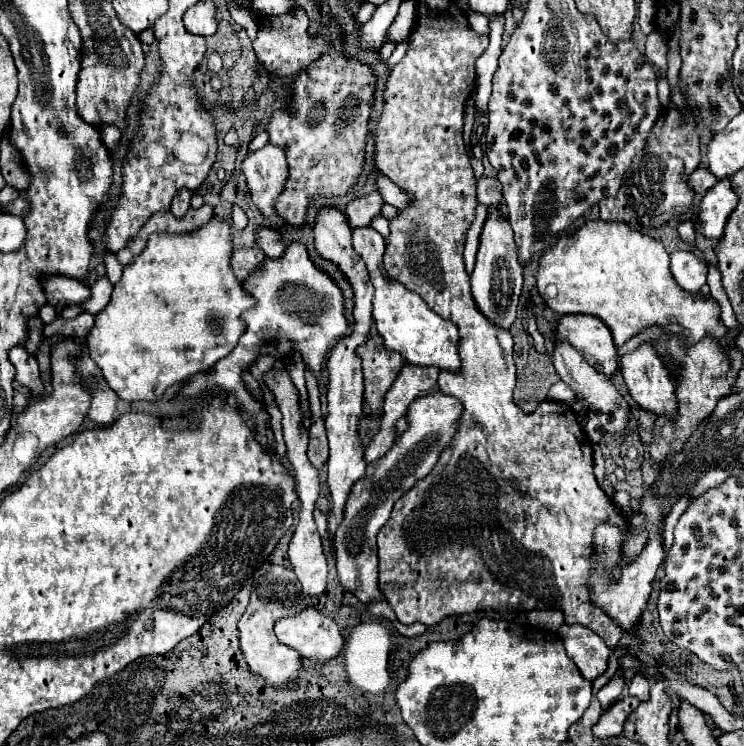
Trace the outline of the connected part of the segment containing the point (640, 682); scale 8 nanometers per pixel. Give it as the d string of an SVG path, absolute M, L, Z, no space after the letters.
M638 674L638 676L634 676L634 678L630 680L628 692L630 692L630 696L636 696L640 702L644 702L644 700L648 700L650 684L648 684L648 680L646 680L642 674Z

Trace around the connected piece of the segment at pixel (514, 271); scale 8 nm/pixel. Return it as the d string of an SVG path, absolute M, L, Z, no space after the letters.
M488 208L488 218L482 226L480 248L476 254L476 268L472 272L472 296L478 310L502 328L510 328L516 318L518 296L522 290L522 264L518 262L518 248L514 244L514 232L510 230L508 216L502 208Z

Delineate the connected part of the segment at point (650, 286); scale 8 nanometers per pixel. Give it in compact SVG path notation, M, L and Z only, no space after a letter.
M592 220L586 222L574 236L560 238L558 244L540 256L538 272L536 272L536 288L544 298L548 308L558 314L594 314L598 316L614 336L616 346L626 342L630 336L638 334L646 326L658 324L664 326L670 334L682 334L688 344L696 344L706 334L716 336L720 342L724 340L726 326L720 322L716 314L716 300L712 296L684 292L670 274L670 256L664 250L662 242L642 234L636 228L630 228L626 222L602 222Z

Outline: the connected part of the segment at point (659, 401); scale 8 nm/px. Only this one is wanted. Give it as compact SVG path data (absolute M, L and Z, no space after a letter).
M642 342L634 352L628 352L620 358L620 370L624 382L628 386L630 396L638 402L638 406L652 410L654 414L674 414L676 412L676 396L674 396L674 382L666 370L662 356L658 356L654 342Z

